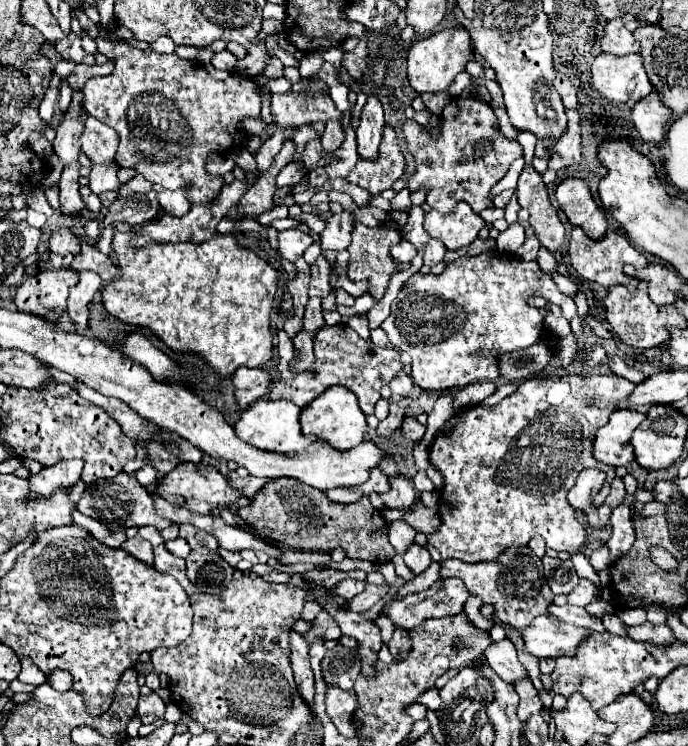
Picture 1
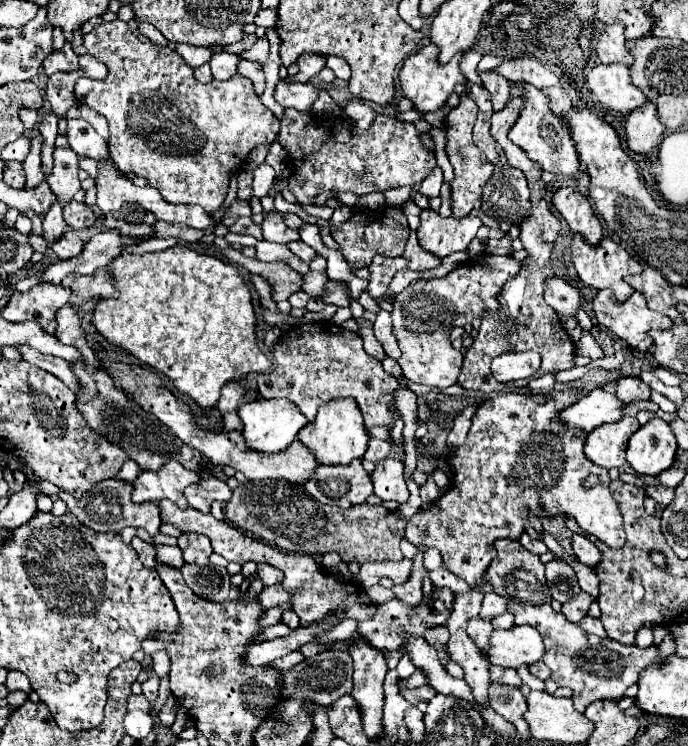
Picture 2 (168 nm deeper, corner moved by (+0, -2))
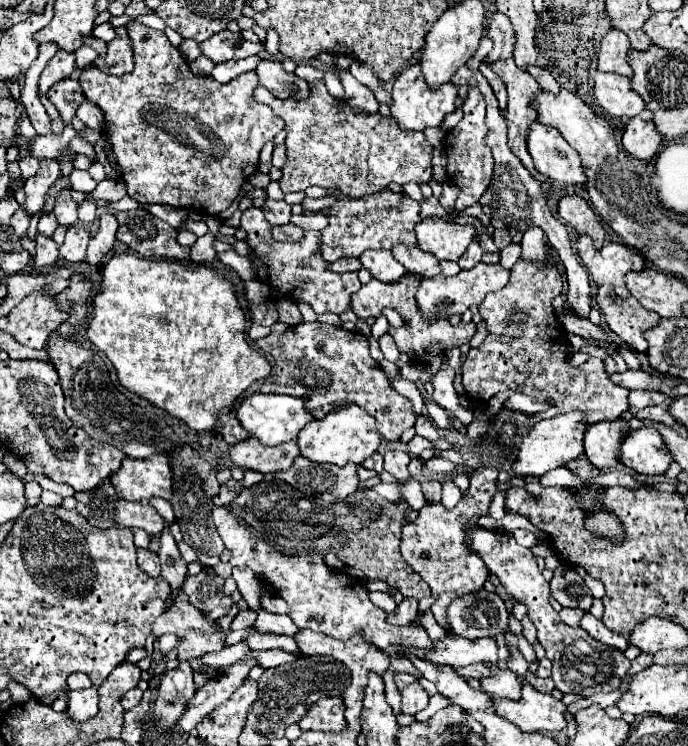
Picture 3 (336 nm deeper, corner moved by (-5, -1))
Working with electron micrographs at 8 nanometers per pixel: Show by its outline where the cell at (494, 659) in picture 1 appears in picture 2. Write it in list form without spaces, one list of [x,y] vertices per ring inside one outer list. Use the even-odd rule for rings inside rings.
[[[482,616],[472,618],[472,620],[468,622],[468,626],[466,626],[466,632],[468,632],[468,636],[470,636],[478,646],[486,644],[486,636],[490,636],[490,632],[492,632],[490,618],[482,618]]]

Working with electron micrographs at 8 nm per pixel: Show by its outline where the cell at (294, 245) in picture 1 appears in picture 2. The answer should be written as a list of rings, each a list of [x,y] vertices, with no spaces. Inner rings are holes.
[[[272,210],[264,216],[262,222],[262,230],[264,230],[264,238],[270,242],[278,242],[278,244],[288,244],[292,240],[300,240],[300,234],[292,228],[286,226],[284,222],[284,214]]]

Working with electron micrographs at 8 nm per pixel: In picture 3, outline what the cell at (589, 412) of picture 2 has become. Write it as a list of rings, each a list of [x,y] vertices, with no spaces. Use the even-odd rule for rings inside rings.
[[[569,411],[555,415],[551,419],[539,421],[527,435],[523,435],[519,449],[517,449],[517,463],[513,471],[519,475],[543,475],[549,469],[565,465],[569,459],[575,459],[583,453],[583,435],[587,429],[587,419],[581,411]]]

